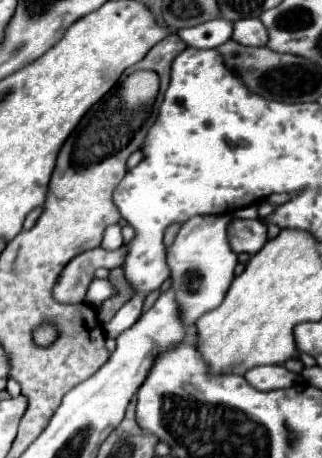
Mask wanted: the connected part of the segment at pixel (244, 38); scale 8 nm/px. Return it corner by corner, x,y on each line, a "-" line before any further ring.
246,18
234,22
232,38
244,46
266,46
268,32
258,18

